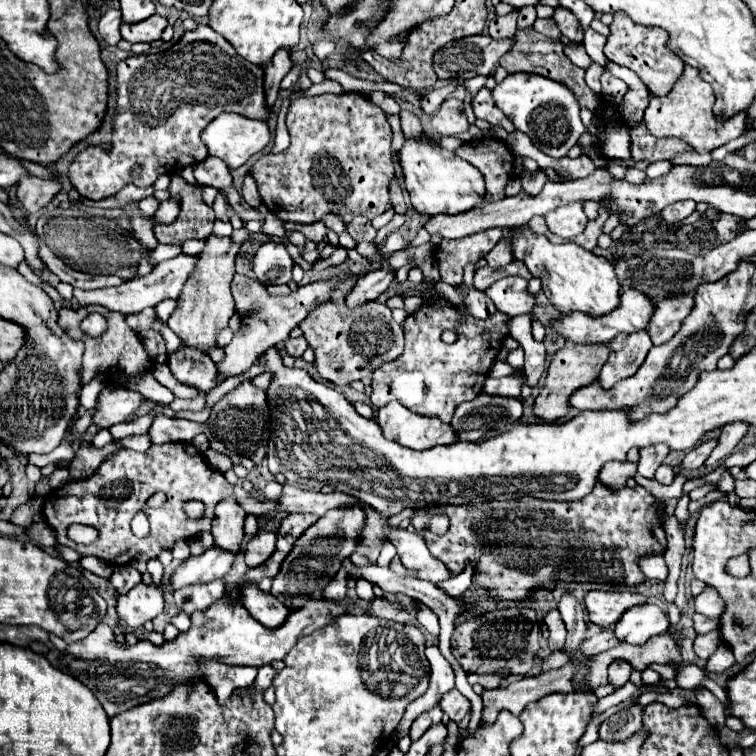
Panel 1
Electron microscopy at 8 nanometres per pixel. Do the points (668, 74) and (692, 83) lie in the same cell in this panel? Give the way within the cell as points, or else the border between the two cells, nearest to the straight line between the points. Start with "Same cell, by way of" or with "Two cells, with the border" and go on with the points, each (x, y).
Two cells, with the border (651, 97), (667, 96), (667, 93), (670, 93), (670, 90), (674, 87), (676, 80), (678, 80), (678, 78), (682, 75), (685, 65)

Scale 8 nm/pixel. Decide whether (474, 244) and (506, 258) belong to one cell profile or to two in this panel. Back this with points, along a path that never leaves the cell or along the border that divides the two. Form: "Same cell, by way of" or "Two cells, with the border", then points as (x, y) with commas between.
Two cells, with the border (485, 258), (486, 254), (491, 252), (492, 248), (495, 248), (503, 237), (507, 236)

